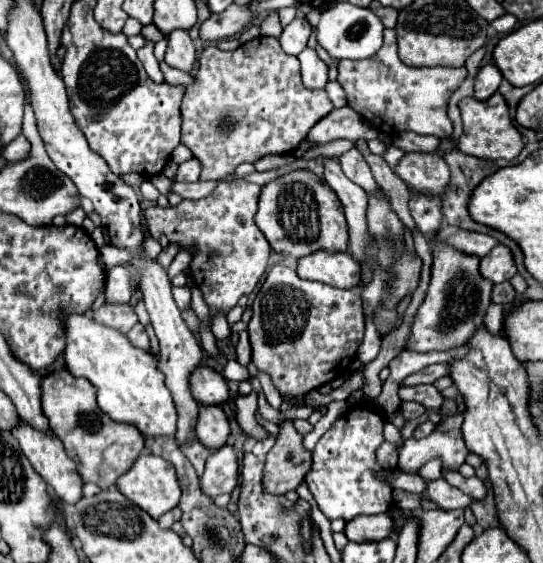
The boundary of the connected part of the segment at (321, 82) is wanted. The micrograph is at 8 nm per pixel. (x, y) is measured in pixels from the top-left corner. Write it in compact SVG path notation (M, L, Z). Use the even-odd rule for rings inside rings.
M306 47L300 55L298 55L300 63L302 63L302 81L308 89L324 89L326 81L328 81L328 65L316 55L316 51L312 47Z

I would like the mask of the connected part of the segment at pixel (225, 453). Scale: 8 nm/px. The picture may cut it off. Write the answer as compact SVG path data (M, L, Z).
M226 443L220 451L214 451L206 461L206 471L200 477L200 491L206 497L232 493L238 483L238 461L232 443Z

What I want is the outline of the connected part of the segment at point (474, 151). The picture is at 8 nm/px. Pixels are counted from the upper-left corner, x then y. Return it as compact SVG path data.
M494 93L486 101L478 101L474 97L462 99L460 101L460 111L462 111L462 123L464 123L464 133L458 139L458 149L464 151L466 155L476 155L482 159L506 159L512 161L518 157L518 153L524 147L520 131L512 125L510 113L508 113L508 103L500 93Z

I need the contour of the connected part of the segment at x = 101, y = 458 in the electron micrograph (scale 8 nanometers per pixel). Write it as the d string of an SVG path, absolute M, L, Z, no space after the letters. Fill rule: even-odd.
M68 371L50 373L42 379L42 411L50 421L50 429L62 439L68 457L78 467L84 483L92 481L100 489L108 489L116 479L132 467L144 449L144 437L128 423L116 423L104 415L96 403L96 387L88 379L76 379Z

